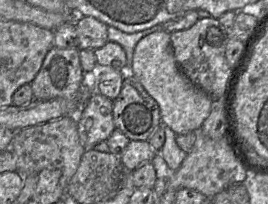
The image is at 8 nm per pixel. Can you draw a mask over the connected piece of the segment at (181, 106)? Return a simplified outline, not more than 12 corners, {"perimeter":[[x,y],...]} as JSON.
{"perimeter":[[169,32],[137,43],[133,76],[176,134],[200,130],[213,99],[180,70]]}

